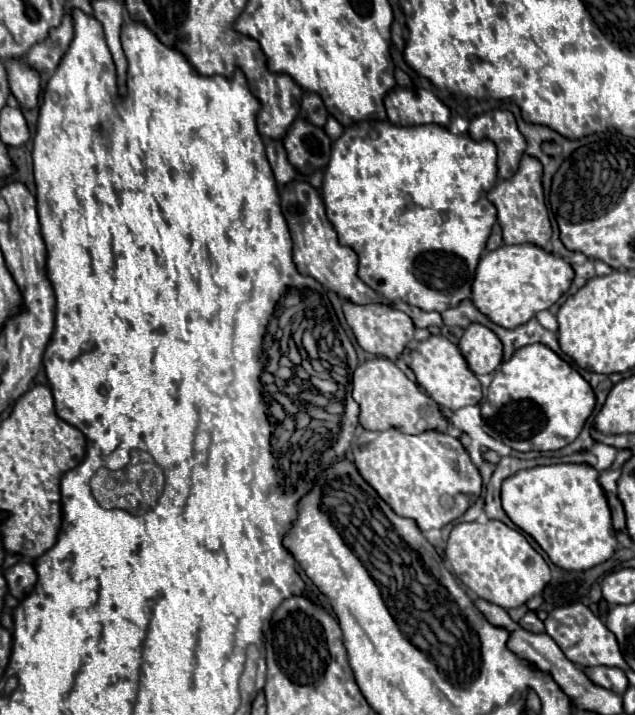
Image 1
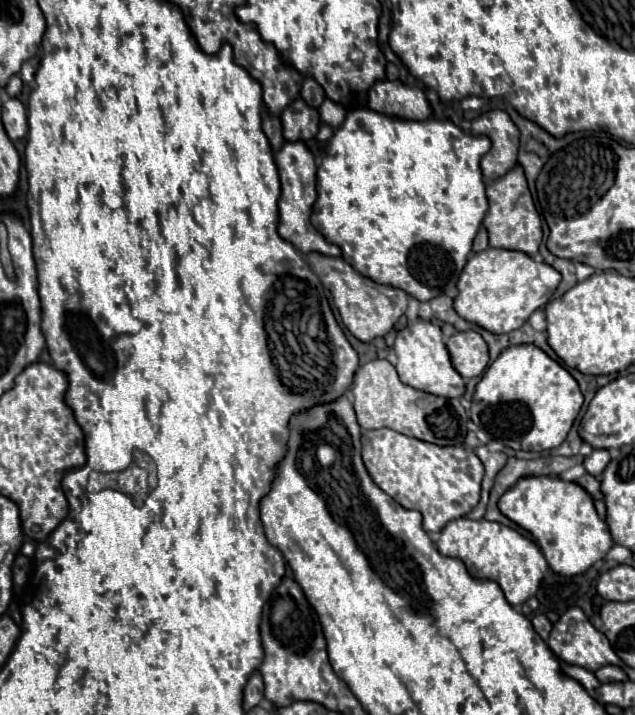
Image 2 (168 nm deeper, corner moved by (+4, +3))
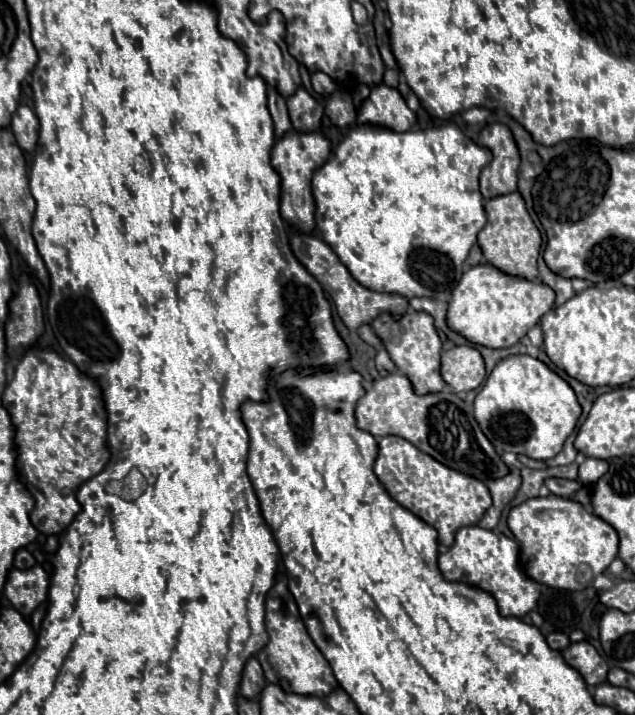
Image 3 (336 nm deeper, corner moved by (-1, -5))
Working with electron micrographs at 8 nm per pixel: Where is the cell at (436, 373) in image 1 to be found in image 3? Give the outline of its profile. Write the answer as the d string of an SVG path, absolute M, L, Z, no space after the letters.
M410 311L410 313L406 313L400 321L392 321L392 317L384 313L384 315L376 317L376 321L372 321L372 327L374 327L374 331L378 333L378 337L380 337L382 341L384 341L384 329L388 331L388 335L398 337L396 343L392 343L390 339L386 339L384 345L386 345L386 349L388 349L392 361L394 361L396 367L400 369L400 373L404 373L404 375L410 379L410 383L412 383L412 387L414 387L416 393L428 395L428 393L438 393L438 391L442 391L444 387L448 387L446 381L444 381L442 375L440 375L440 351L442 351L442 341L440 341L440 337L438 337L436 329L434 329L432 317L430 317L428 313L414 313L414 311Z

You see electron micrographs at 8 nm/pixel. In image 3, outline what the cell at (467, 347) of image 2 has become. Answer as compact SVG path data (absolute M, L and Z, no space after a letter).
M456 345L442 353L442 377L454 391L472 391L486 379L484 359L472 345Z

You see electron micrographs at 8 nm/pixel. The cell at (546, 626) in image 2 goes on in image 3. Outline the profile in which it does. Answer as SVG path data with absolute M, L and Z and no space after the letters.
M550 633L550 635L546 635L546 641L552 649L558 649L558 651L562 651L562 649L566 649L566 645L570 645L570 639L566 633Z

